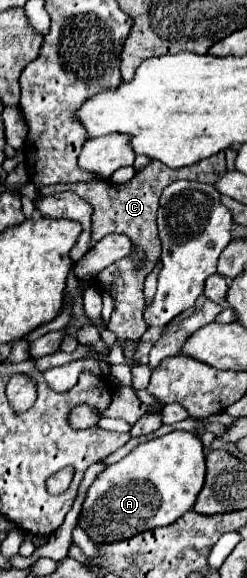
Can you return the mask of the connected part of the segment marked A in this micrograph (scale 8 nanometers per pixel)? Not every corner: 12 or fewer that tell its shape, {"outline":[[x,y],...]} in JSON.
{"outline":[[189,431],[139,443],[85,493],[97,545],[193,507],[205,451]]}

